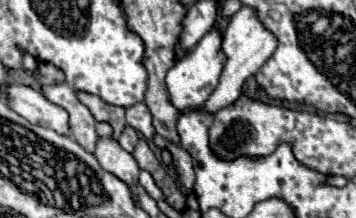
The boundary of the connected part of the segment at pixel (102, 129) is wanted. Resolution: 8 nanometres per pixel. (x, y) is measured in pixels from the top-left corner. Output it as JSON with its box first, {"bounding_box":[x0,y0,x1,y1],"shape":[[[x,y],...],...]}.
{"bounding_box":[94,121,140,187],"shape":[[[98,121],[96,133],[98,133],[98,143],[96,143],[96,151],[94,151],[96,159],[100,161],[100,165],[106,171],[114,173],[116,177],[120,177],[122,181],[126,181],[132,187],[138,181],[138,171],[140,171],[136,159],[128,151],[124,151],[118,141],[112,139],[114,131],[108,123]]]}

